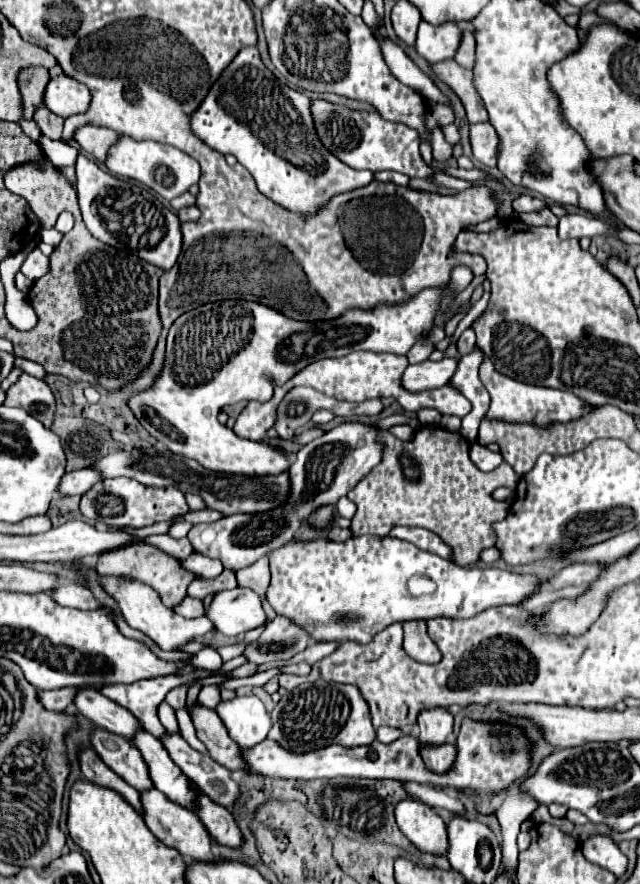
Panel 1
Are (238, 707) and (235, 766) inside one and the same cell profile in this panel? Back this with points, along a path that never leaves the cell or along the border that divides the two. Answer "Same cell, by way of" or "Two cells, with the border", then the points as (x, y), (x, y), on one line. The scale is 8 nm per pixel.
Two cells, with the border (215, 711), (221, 717), (222, 723), (227, 727), (229, 736), (243, 750)

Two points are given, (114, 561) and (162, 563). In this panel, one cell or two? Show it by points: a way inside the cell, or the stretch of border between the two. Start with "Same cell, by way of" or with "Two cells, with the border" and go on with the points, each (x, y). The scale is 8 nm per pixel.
Same cell, by way of (138, 563)

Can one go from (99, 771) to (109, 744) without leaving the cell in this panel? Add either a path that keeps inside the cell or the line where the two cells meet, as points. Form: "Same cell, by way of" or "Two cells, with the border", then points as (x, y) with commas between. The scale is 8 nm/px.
Two cells, with the border (92, 748), (115, 774), (121, 776), (137, 792), (141, 793)

